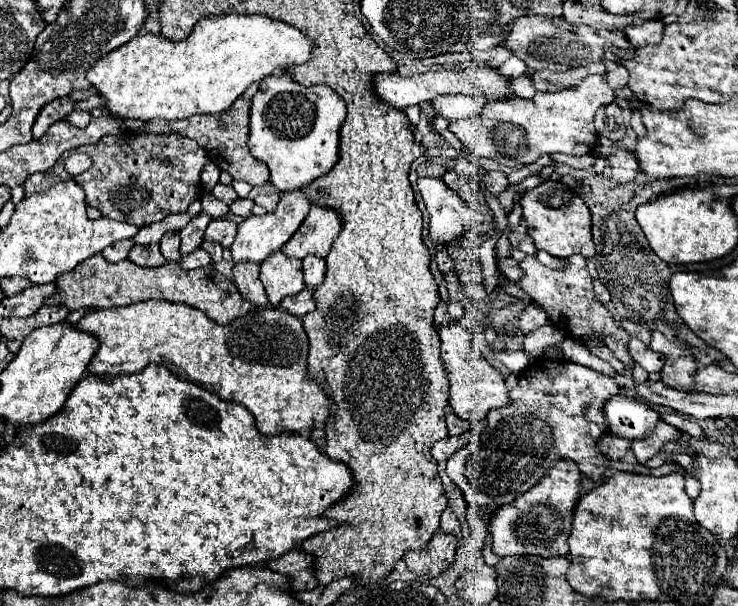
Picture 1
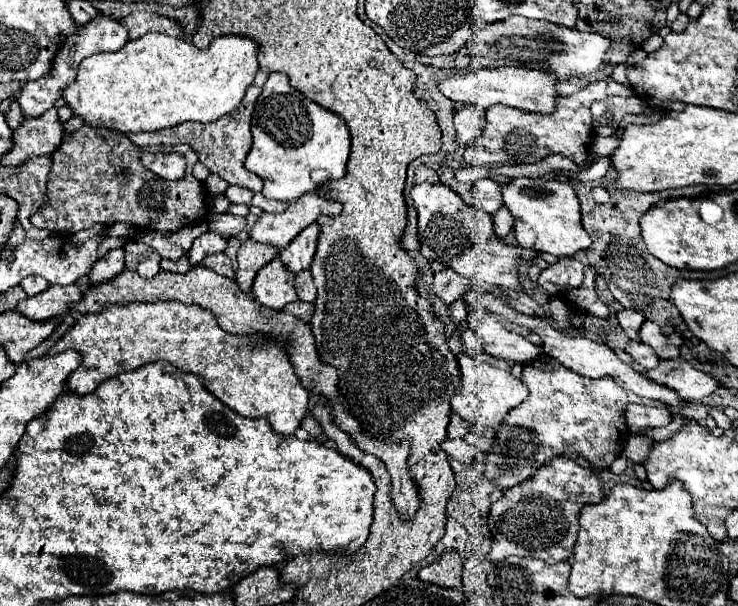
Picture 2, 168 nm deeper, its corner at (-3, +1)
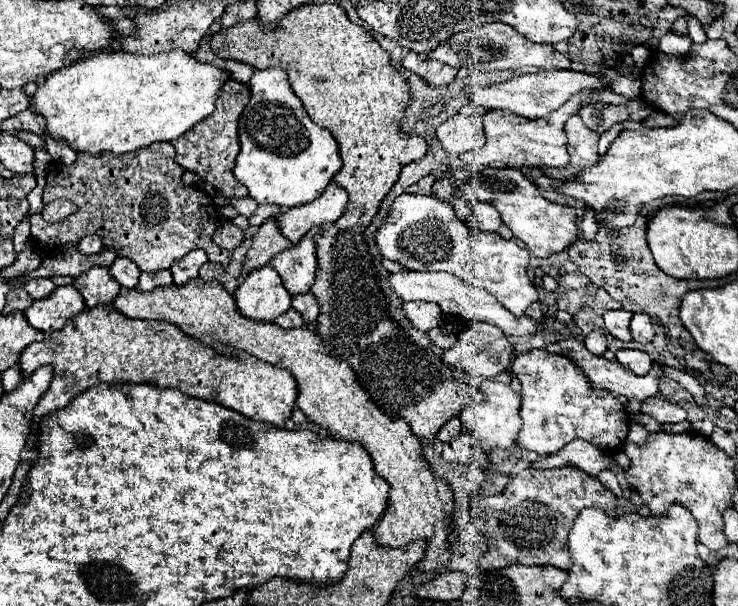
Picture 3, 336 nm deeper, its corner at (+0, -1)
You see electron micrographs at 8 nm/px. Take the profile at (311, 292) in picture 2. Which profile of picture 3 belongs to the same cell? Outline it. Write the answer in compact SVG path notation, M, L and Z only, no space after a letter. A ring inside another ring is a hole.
M306 292L306 294L302 294L302 296L294 296L294 300L292 300L292 308L298 310L298 312L306 318L308 328L314 328L316 316L320 314L320 310L318 310L320 306L318 306L318 300L314 298L312 292Z

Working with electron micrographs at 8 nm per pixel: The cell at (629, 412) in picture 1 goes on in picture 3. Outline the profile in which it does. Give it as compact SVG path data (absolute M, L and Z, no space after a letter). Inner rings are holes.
M654 396L650 400L642 402L642 414L652 416L660 424L674 424L686 420L686 410L682 406L672 404L664 396Z

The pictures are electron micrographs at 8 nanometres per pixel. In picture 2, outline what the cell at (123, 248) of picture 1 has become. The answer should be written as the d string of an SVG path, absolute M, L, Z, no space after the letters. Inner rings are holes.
M115 248L115 250L109 250L101 260L97 260L89 272L89 286L109 282L117 274L121 274L125 270L123 254L125 254L123 248Z

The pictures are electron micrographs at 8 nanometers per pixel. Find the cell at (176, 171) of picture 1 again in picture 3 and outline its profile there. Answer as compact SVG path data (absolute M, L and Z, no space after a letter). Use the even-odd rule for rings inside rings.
M150 144L150 148L142 148L142 152L130 152L130 156L110 156L110 152L102 152L102 156L78 156L72 166L54 164L44 188L44 204L56 198L66 198L76 204L76 212L66 220L48 224L40 214L30 218L32 238L44 248L58 248L64 244L76 244L86 234L100 234L104 238L104 246L112 246L120 256L134 260L144 272L158 272L162 268L170 268L176 260L186 256L194 248L206 250L212 262L226 266L230 262L230 252L220 250L212 242L212 234L218 226L218 210L210 196L206 196L196 186L186 186L182 182L184 168L174 160L172 144Z

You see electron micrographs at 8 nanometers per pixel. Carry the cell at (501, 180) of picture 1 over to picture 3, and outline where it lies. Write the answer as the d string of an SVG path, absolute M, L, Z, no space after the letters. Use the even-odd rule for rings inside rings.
M474 202L472 214L466 222L472 230L478 230L478 232L480 230L482 232L494 232L502 224L502 220L498 216L498 210L492 204L480 204L480 202Z

